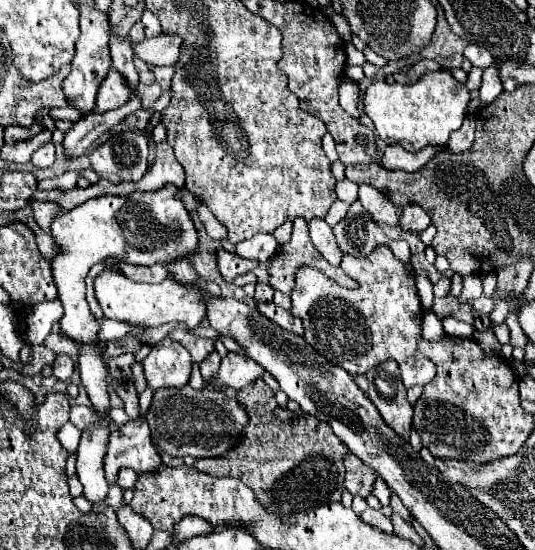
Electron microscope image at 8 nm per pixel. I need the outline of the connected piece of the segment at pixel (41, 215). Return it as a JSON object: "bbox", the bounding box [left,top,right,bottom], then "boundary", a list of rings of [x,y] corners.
{"bbox":[30,201,58,233],"boundary":[[[34,201],[30,203],[32,209],[34,209],[34,219],[38,221],[38,225],[50,233],[50,223],[54,221],[56,217],[56,211],[58,211],[58,205],[56,203],[48,203],[48,201]]]}

